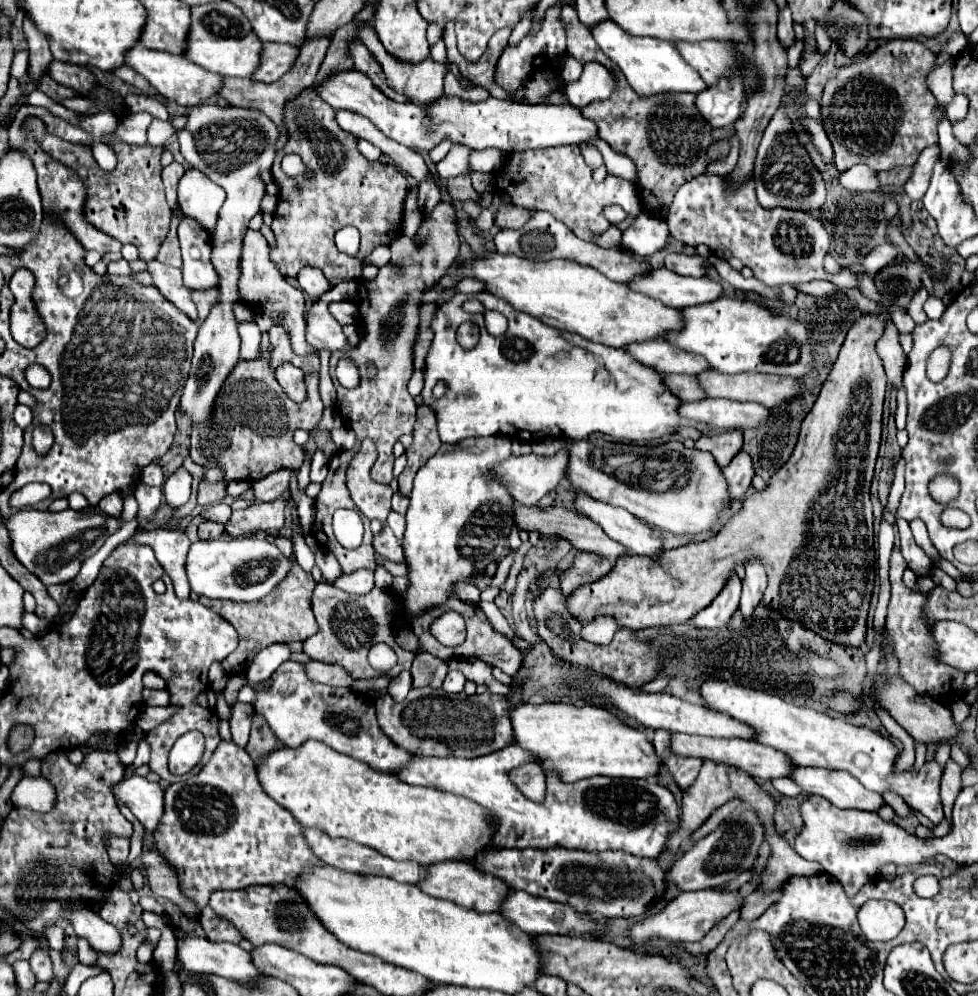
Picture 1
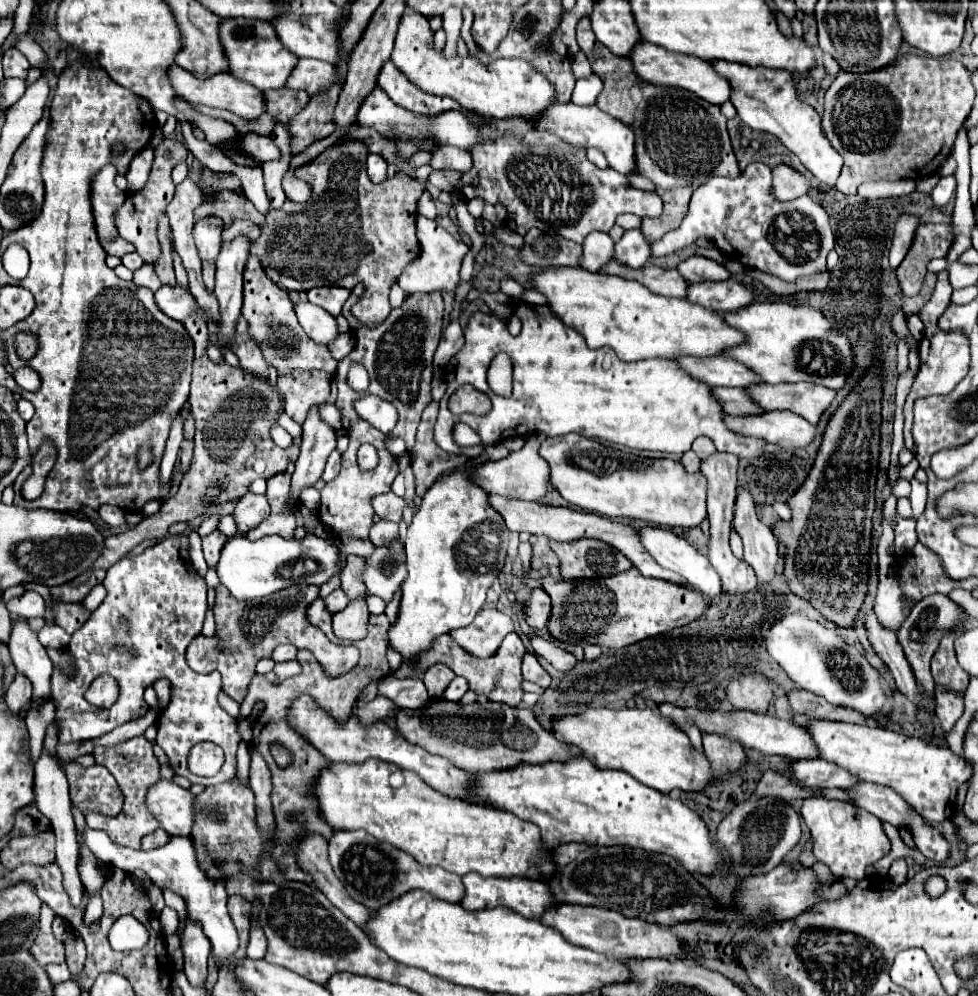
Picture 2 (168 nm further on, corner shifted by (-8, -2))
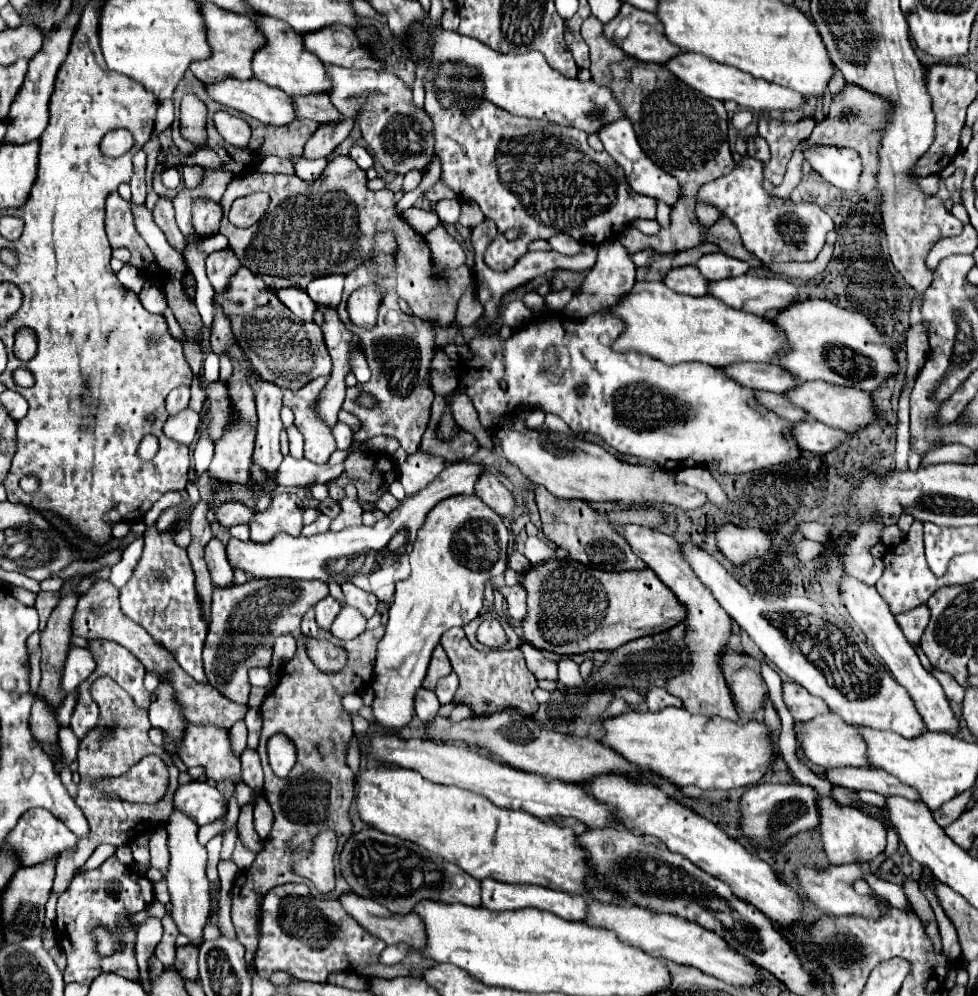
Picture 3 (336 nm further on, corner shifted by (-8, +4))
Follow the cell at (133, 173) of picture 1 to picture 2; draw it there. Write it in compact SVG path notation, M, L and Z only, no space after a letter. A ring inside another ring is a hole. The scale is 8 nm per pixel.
M163 140L155 148L155 160L153 160L153 168L149 172L147 184L137 192L127 192L123 206L115 212L115 226L121 234L121 238L131 242L135 246L137 254L147 264L157 262L157 258L161 256L161 244L157 240L157 222L159 222L159 216L163 216L167 212L167 206L171 204L171 200L175 196L175 184L171 180L171 170L175 168L175 164L179 164L187 158L187 152L189 150L185 148L185 144L181 140Z

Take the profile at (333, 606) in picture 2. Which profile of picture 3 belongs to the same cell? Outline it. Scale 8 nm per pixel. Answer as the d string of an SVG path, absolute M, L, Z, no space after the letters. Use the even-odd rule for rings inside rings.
M327 596L325 600L321 600L317 606L315 606L315 620L317 620L317 626L321 630L331 630L331 624L335 620L335 616L339 614L341 606L337 600L333 600L331 596Z

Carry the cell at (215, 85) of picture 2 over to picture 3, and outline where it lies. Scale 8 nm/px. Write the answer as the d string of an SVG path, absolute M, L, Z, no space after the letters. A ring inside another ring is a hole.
M223 80L221 84L207 86L207 92L211 98L215 98L219 104L233 108L237 112L243 112L263 124L273 124L273 126L287 126L291 124L297 114L293 108L293 98L287 96L283 90L277 90L273 86L263 84L261 80Z

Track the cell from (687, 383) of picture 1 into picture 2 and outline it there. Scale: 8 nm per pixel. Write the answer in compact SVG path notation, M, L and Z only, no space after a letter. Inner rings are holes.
M715 386L715 388L711 388L711 394L723 406L725 412L731 412L731 414L759 414L761 412L761 408L753 406L753 402L745 394L745 390Z

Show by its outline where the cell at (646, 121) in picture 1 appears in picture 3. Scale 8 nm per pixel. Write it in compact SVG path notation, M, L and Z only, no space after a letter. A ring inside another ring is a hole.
M589 16L583 22L581 36L591 50L589 70L591 70L593 82L605 84L613 90L621 108L625 108L627 118L631 120L635 128L635 134L643 152L663 170L673 174L681 184L681 198L679 198L679 204L675 204L675 208L671 210L669 228L661 230L657 236L645 236L639 230L631 228L631 230L625 230L617 240L625 246L629 254L641 252L645 248L651 248L655 254L677 254L705 242L713 242L719 246L723 254L737 260L745 260L753 268L761 266L761 262L751 252L745 250L737 228L727 218L719 218L711 228L703 228L695 216L695 196L699 188L707 184L709 180L717 180L729 174L735 166L731 150L729 150L729 142L727 142L727 114L725 114L723 102L703 96L701 92L693 90L691 86L687 86L673 74L669 74L665 68L663 68L663 74L659 74L661 72L657 70L659 66L655 66L653 86L647 84L647 90L645 90L645 86L635 84L631 70L635 70L641 62L635 58L629 58L619 46L607 40L603 36L603 24L595 16Z

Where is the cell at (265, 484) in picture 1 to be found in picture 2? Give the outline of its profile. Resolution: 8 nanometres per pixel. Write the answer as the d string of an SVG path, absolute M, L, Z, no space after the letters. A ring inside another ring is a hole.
M245 494L237 506L235 506L235 522L239 532L249 532L251 528L259 526L263 522L263 518L267 518L271 512L269 500L267 496L255 496L255 494Z

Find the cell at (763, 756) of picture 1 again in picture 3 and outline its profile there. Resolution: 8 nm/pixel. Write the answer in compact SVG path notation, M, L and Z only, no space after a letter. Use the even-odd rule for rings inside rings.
M843 768L843 770L833 770L827 772L827 778L833 784L839 784L843 788L849 790L873 790L881 796L903 796L911 802L919 802L921 796L915 788L901 784L895 776L887 774L885 770L877 770L877 768Z

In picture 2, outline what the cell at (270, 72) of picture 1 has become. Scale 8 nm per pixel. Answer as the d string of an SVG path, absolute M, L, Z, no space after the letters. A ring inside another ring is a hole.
M299 58L285 86L293 90L307 90L309 94L317 94L317 90L323 90L323 86L329 86L329 82L333 82L333 74L335 74L333 64L329 62Z

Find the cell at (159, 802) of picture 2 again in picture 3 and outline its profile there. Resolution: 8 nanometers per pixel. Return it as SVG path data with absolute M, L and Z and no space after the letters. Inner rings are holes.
M197 780L177 788L175 808L185 812L187 816L193 816L197 824L203 826L223 818L223 814L227 812L227 800L215 786Z

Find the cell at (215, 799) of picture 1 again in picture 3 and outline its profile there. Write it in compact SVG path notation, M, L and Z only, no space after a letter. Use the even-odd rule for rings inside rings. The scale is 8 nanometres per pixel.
M343 894L341 904L367 932L381 938L385 944L405 942L419 950L427 944L425 922L417 914L397 916L375 900L367 900L357 894Z

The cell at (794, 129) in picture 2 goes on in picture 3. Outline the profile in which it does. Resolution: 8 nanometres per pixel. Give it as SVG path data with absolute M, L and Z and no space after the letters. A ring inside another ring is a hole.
M809 148L805 152L807 162L815 172L819 172L829 184L843 192L857 192L859 174L861 174L861 158L855 150L845 148L839 152L837 148Z

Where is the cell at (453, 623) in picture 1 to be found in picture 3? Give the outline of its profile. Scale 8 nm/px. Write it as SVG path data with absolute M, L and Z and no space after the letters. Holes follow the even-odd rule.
M451 628L441 638L441 646L445 648L451 666L459 678L459 688L455 692L455 704L467 704L473 710L473 716L485 716L503 712L507 708L517 708L525 716L533 716L539 708L539 702L533 698L533 690L537 688L537 678L527 670L525 658L521 650L489 650L487 654L475 650L463 628Z

